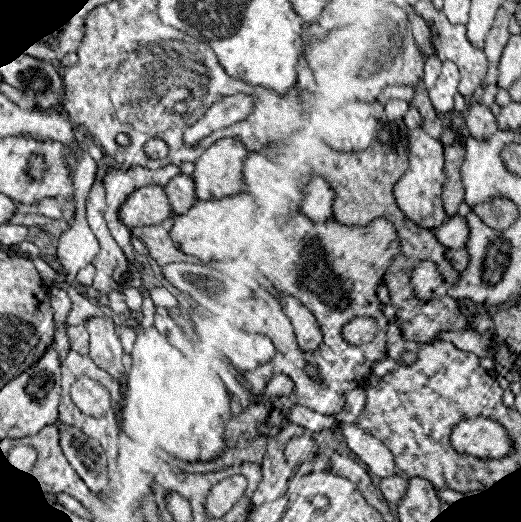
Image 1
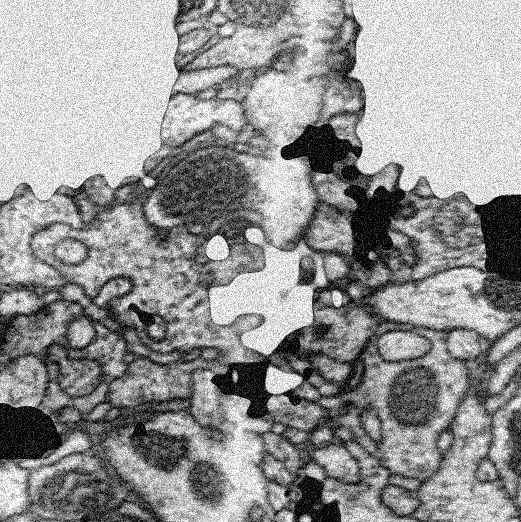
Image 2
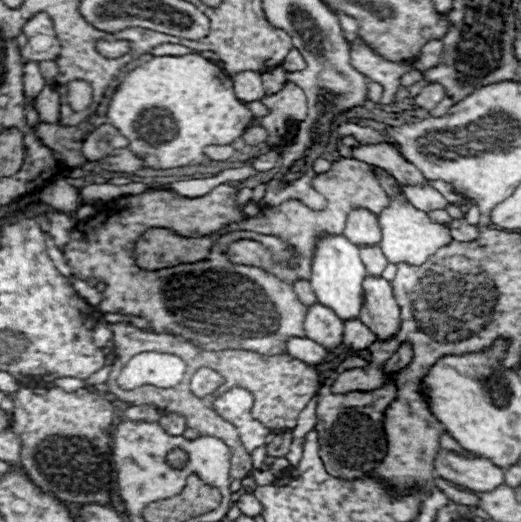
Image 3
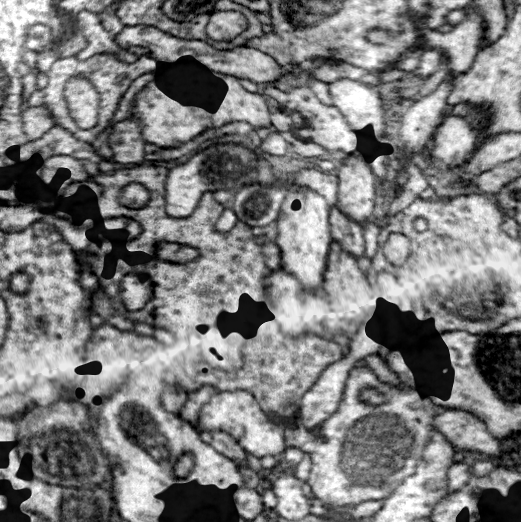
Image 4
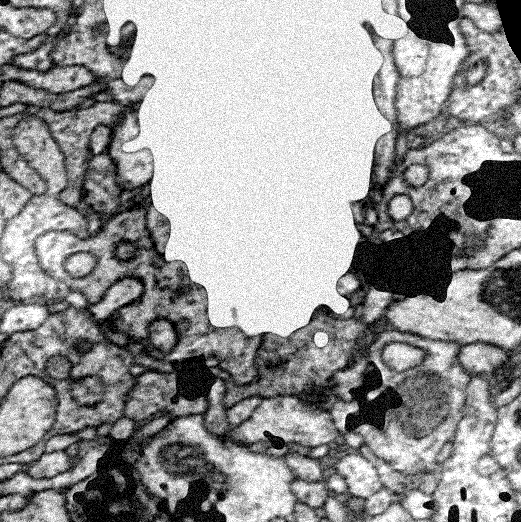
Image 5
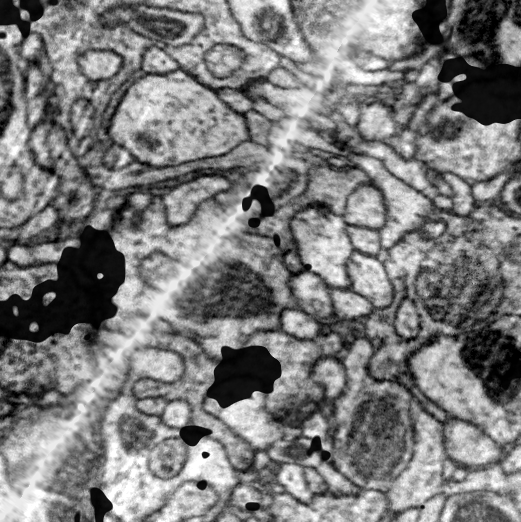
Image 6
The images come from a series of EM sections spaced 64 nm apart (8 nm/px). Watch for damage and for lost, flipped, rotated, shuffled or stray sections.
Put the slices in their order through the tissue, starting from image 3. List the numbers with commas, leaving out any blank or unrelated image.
3, 6, 1, 4, 5, 2

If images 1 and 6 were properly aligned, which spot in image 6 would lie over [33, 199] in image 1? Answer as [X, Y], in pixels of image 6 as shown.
[446, 115]

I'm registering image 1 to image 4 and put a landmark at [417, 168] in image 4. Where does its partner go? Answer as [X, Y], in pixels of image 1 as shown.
[80, 176]

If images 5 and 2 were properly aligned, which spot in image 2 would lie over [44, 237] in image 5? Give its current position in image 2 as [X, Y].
[37, 224]

